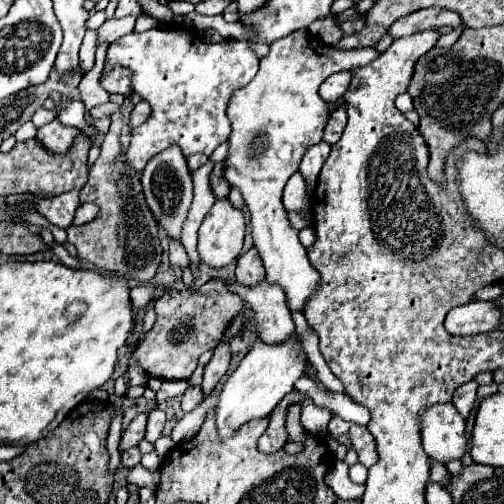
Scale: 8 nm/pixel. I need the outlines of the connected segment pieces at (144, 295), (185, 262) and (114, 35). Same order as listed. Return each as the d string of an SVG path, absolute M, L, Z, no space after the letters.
M144 285L132 287L130 289L130 303L132 303L132 307L140 309L140 307L148 305L152 301L152 297L154 297L154 291L156 291L156 287L144 287Z
M170 241L170 263L178 269L184 269L190 265L190 259L188 259L188 253L186 249L182 247L180 241Z
M128 15L124 19L106 19L106 23L98 29L98 39L96 39L96 47L106 43L106 45L112 45L116 39L120 39L122 35L134 31L134 23L136 23L136 17Z

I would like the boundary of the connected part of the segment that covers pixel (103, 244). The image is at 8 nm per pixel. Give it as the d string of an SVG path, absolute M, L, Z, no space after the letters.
M130 95L124 99L120 109L110 115L110 131L100 145L100 157L90 169L88 183L80 191L80 201L96 203L100 207L100 215L80 227L68 229L68 243L72 243L78 251L78 259L86 259L100 269L118 273L126 279L150 281L160 265L160 239L158 239L158 223L148 209L140 185L138 173L130 171L122 163L122 155L130 145L130 125L128 117L134 109Z

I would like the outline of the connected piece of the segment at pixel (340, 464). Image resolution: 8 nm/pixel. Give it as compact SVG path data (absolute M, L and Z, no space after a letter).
M336 461L326 473L326 485L344 499L360 499L364 493L364 485L356 485L348 477L348 465L344 461Z

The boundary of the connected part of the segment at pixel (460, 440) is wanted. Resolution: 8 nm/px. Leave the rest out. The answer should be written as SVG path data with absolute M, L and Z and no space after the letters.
M452 403L432 405L430 409L422 411L420 437L426 455L434 457L440 463L462 459L462 455L466 453L464 417L454 409Z

